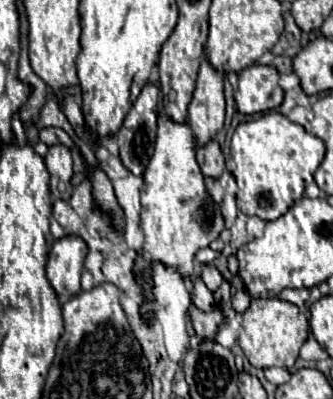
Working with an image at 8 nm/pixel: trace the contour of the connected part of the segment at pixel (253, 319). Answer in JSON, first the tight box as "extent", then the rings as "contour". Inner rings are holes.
{"extent":[239,299,309,369],"contour":[[[253,299],[251,307],[243,313],[243,323],[239,329],[239,345],[257,369],[285,367],[291,369],[299,357],[299,349],[309,335],[309,320],[305,310],[281,299]]]}

